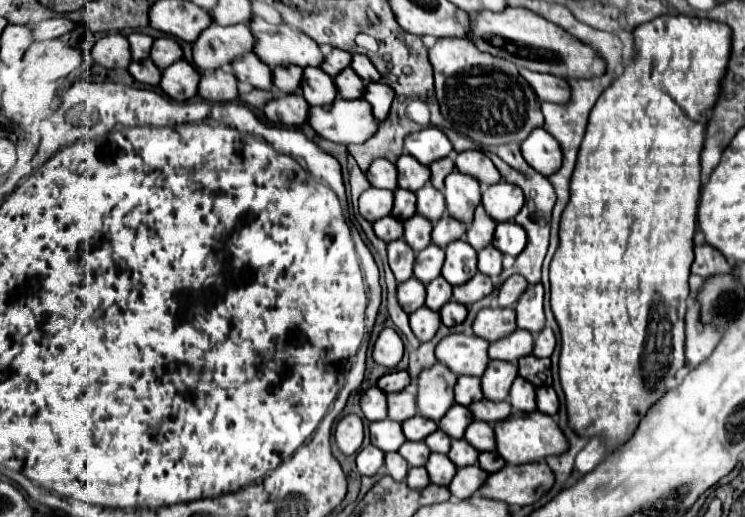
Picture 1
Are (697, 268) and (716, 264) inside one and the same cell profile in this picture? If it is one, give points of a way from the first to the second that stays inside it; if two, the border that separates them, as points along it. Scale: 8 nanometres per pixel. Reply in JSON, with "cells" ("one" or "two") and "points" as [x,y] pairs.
{"cells":"one","points":[[698,270]]}

